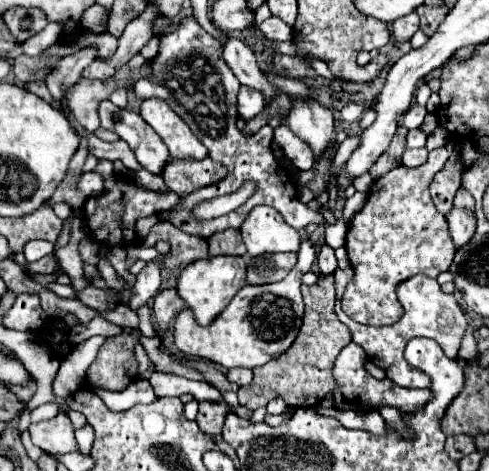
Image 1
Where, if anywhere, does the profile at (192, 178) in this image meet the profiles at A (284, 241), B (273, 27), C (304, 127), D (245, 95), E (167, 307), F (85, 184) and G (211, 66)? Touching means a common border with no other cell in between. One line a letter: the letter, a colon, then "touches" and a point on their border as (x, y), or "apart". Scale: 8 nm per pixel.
A: apart
B: apart
C: apart
D: apart
E: apart
F: apart
G: touches (215, 182)

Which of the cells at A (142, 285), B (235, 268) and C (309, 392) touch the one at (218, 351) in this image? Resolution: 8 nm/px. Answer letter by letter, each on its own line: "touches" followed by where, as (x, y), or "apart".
A: apart
B: touches (216, 315)
C: touches (297, 332)

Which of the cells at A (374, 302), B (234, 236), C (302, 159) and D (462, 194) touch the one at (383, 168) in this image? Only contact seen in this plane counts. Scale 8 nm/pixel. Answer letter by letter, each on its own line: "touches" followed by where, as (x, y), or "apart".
A: touches (387, 173)
B: apart
C: apart
D: apart

